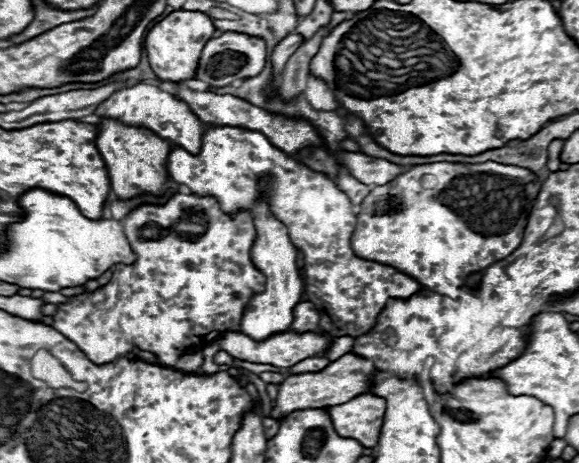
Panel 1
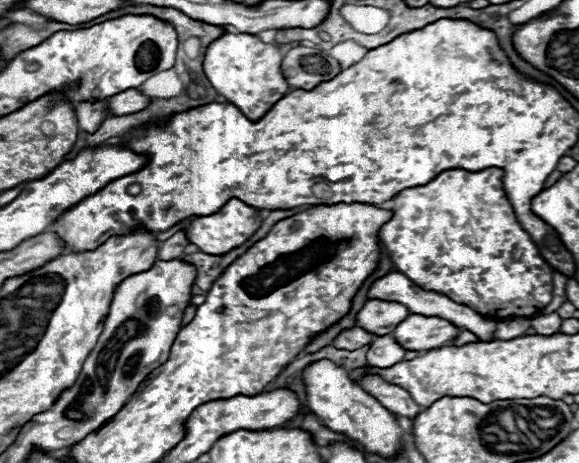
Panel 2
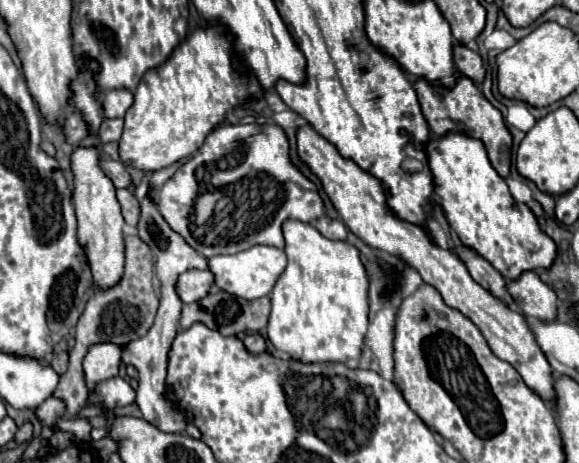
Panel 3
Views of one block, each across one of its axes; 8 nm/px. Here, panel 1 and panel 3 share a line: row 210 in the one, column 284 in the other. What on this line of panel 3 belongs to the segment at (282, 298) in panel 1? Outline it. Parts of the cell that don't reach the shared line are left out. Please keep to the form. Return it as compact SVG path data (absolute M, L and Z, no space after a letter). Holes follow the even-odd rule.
M252 246L252 248L236 252L236 254L212 256L208 260L208 264L216 276L218 288L222 288L224 292L228 292L232 296L254 300L254 298L262 298L272 292L276 280L280 278L280 274L286 268L286 254L274 246Z

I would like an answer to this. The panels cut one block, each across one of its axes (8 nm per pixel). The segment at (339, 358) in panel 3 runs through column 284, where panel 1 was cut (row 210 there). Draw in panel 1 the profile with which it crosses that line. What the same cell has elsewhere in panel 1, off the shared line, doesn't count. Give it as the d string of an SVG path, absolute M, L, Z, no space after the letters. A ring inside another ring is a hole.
M212 126L202 136L200 154L192 156L184 148L172 146L168 156L168 174L174 182L190 188L198 196L214 196L220 208L234 216L238 210L252 212L260 198L260 178L272 176L264 198L276 220L286 224L296 248L304 254L304 298L320 312L320 328L332 336L358 338L368 334L390 298L410 298L420 292L420 284L392 266L358 258L350 246L356 228L356 214L348 196L322 172L314 172L302 162L286 156L272 146L260 132Z

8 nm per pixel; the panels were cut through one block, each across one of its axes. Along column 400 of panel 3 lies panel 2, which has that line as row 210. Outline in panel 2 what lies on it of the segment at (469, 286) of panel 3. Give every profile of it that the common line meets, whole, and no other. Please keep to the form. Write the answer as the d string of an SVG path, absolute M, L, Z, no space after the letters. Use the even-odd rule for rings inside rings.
M228 200L224 204L224 208L220 208L220 212L216 214L210 214L210 216L196 216L196 218L190 218L190 224L186 228L188 232L188 240L192 244L196 244L202 252L206 254L226 254L230 252L232 248L238 248L240 244L244 244L262 224L262 216L260 216L260 210L254 208L254 206L248 206L244 204L242 200Z

